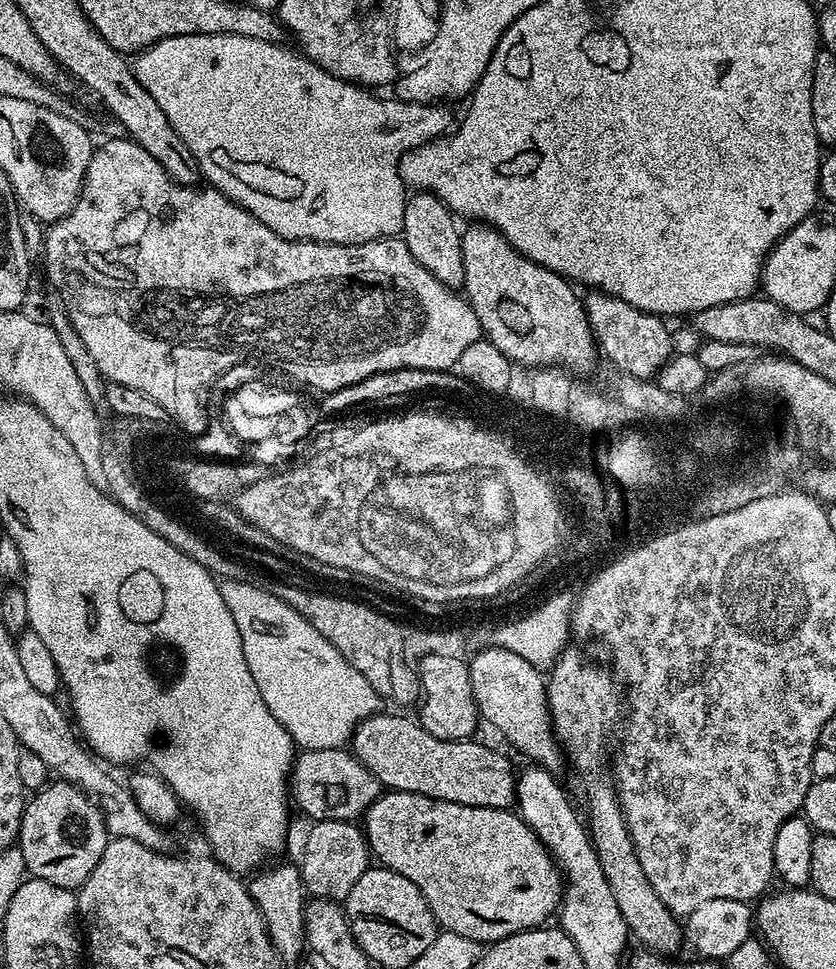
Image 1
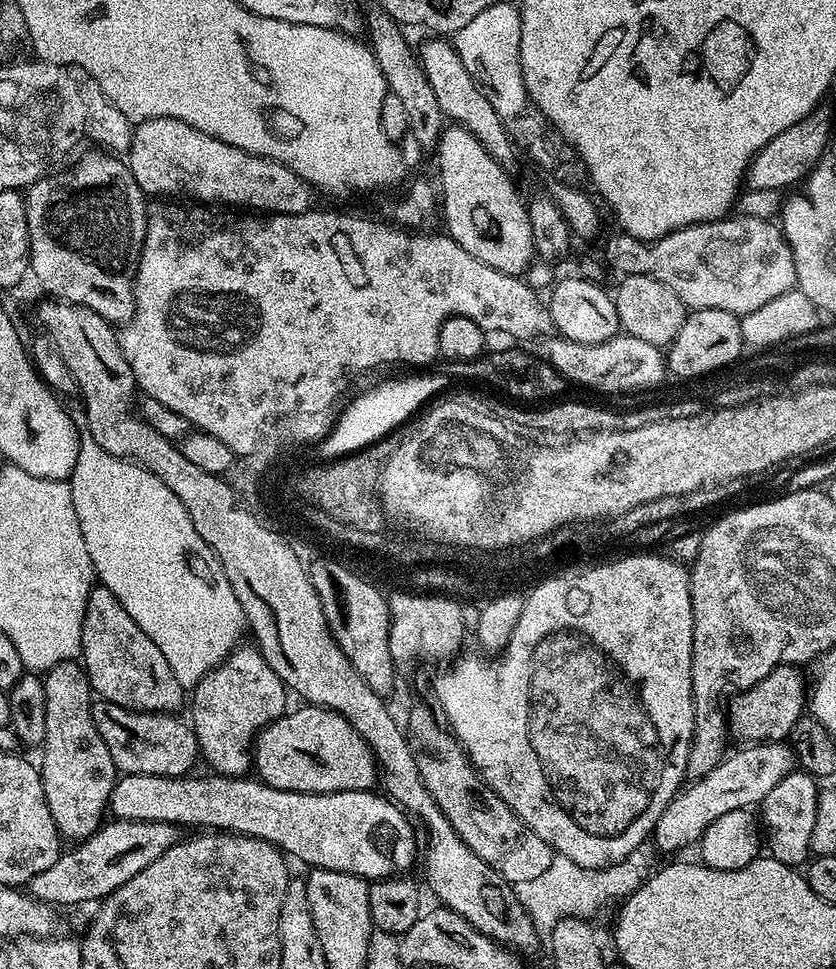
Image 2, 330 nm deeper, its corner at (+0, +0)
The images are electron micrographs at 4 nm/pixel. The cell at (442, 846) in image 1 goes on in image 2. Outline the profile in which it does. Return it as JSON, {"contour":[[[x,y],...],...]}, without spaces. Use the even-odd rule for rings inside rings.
{"contour":[[[192,774],[176,777],[121,775],[112,791],[111,815],[117,820],[153,820],[170,822],[177,826],[194,824],[200,830],[221,830],[226,834],[257,836],[259,840],[275,844],[289,857],[297,856],[307,866],[342,870],[355,876],[363,876],[369,882],[385,879],[393,873],[407,873],[407,868],[415,860],[417,863],[416,832],[408,825],[409,813],[383,795],[375,796],[375,791],[291,792],[271,788],[256,778],[207,775],[200,776],[197,780]]]}

